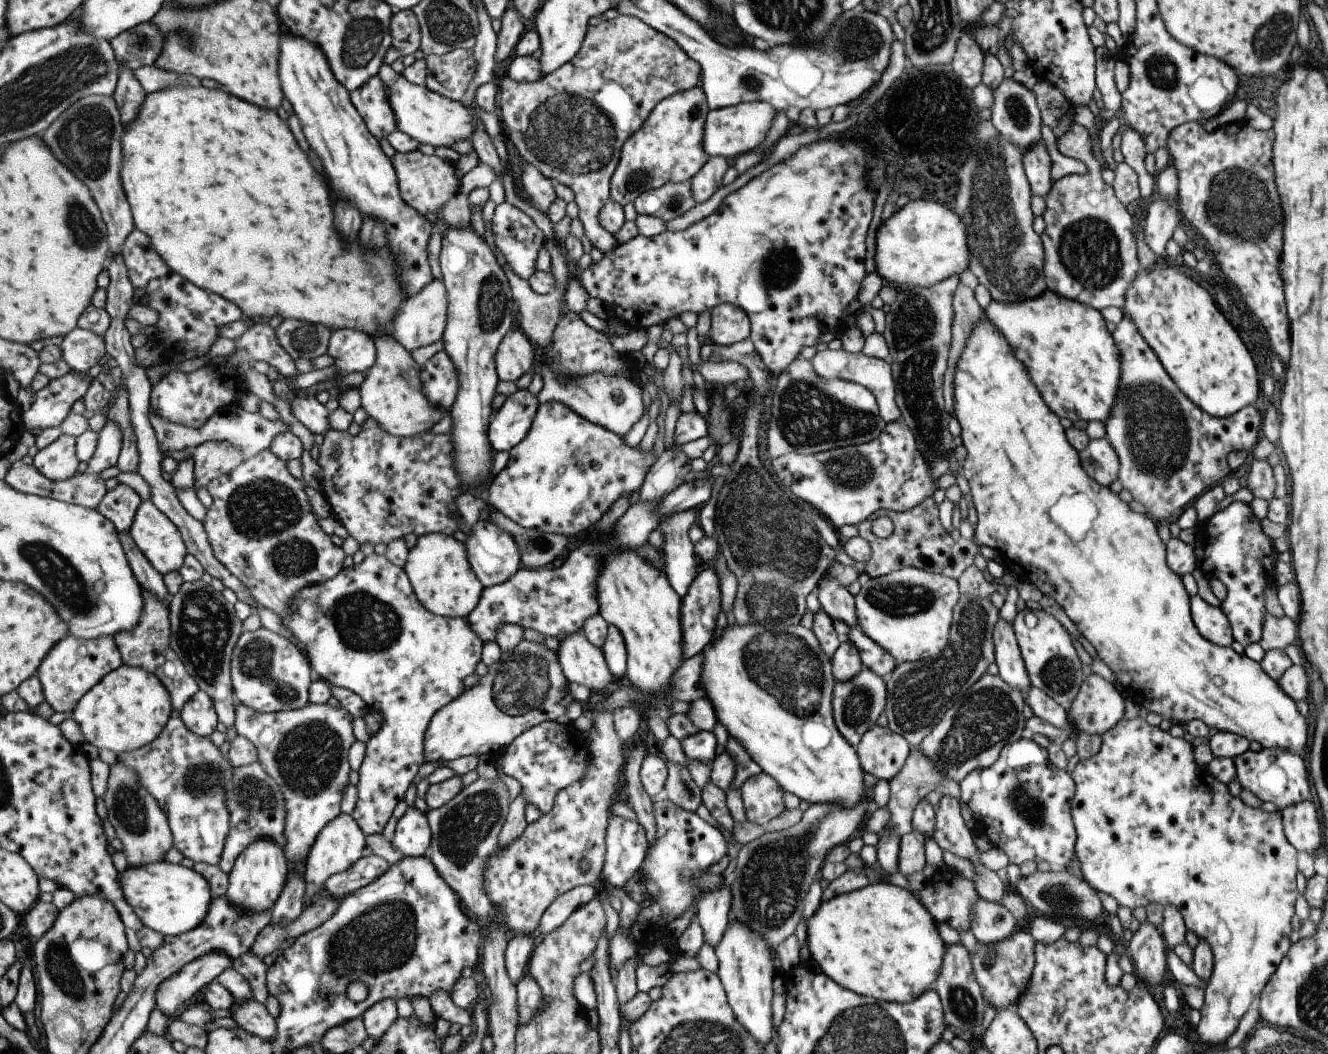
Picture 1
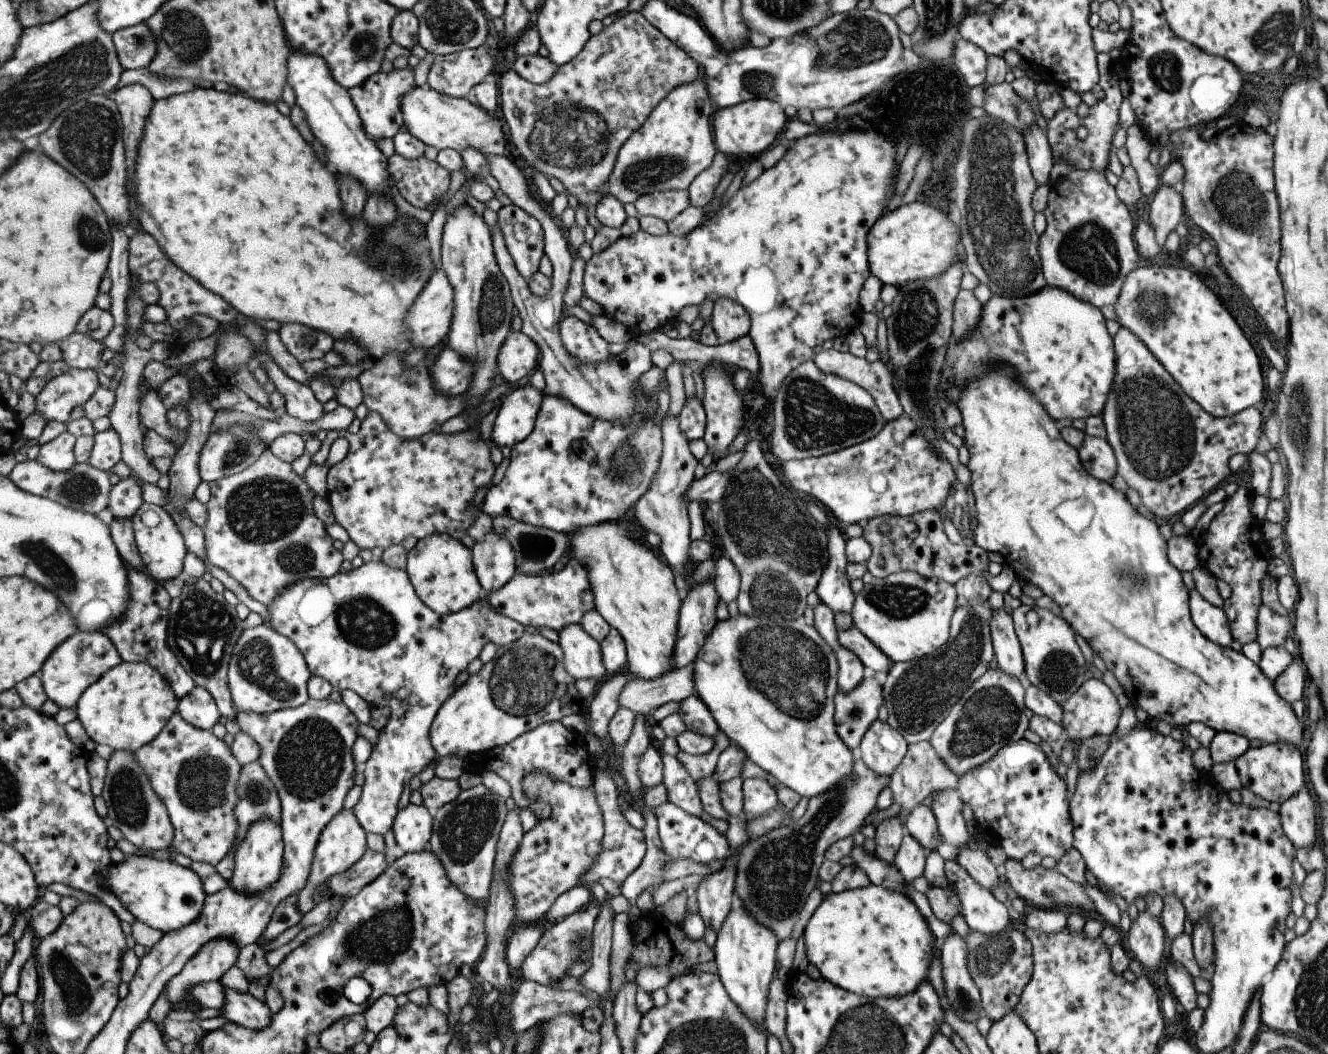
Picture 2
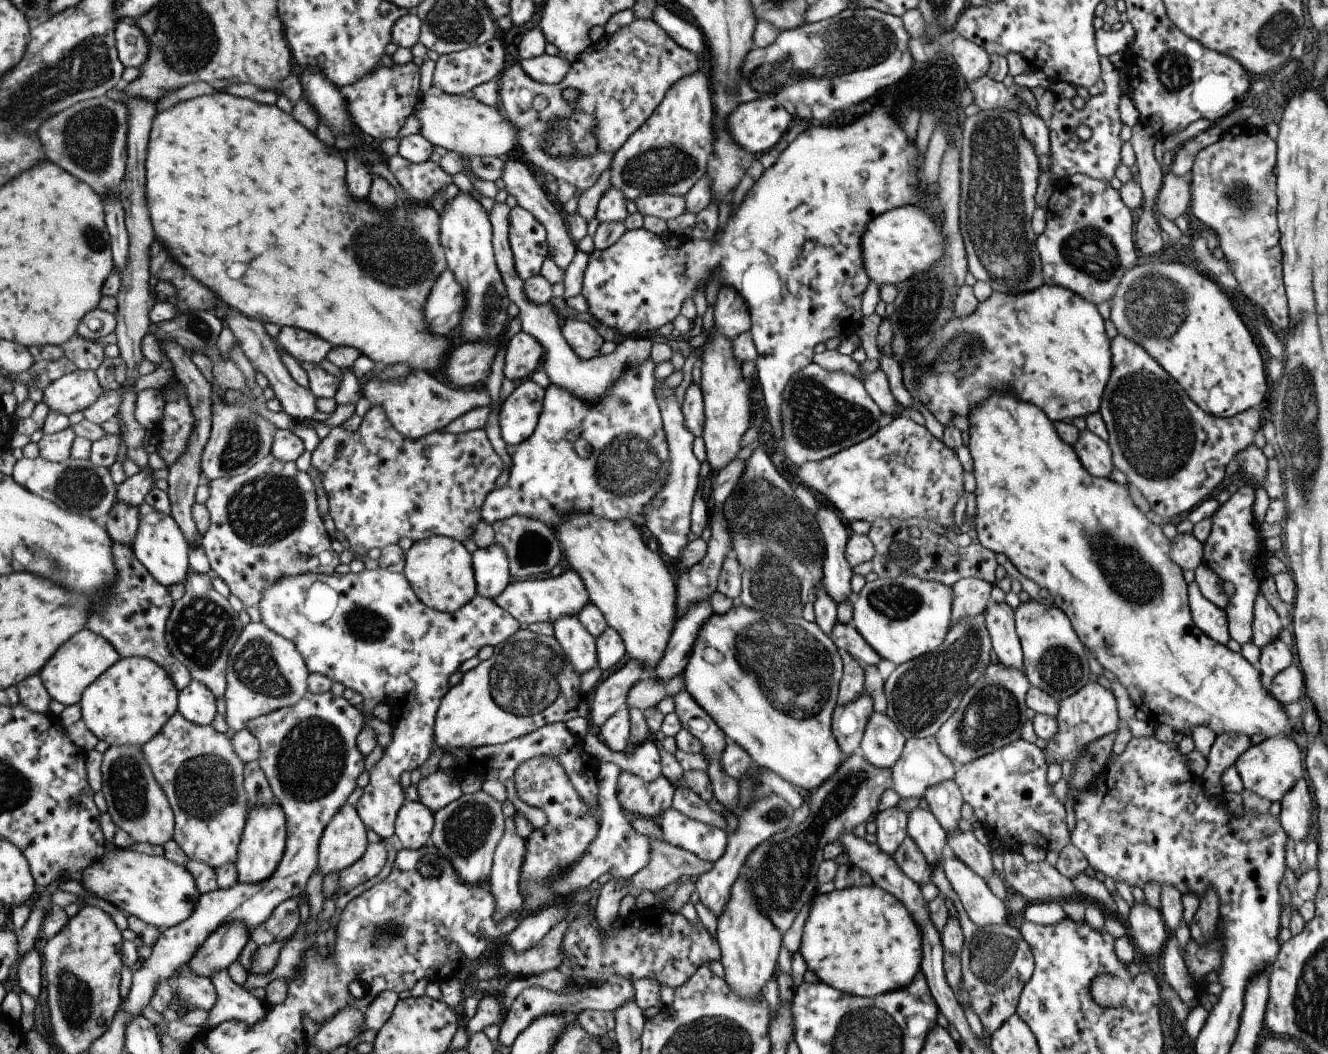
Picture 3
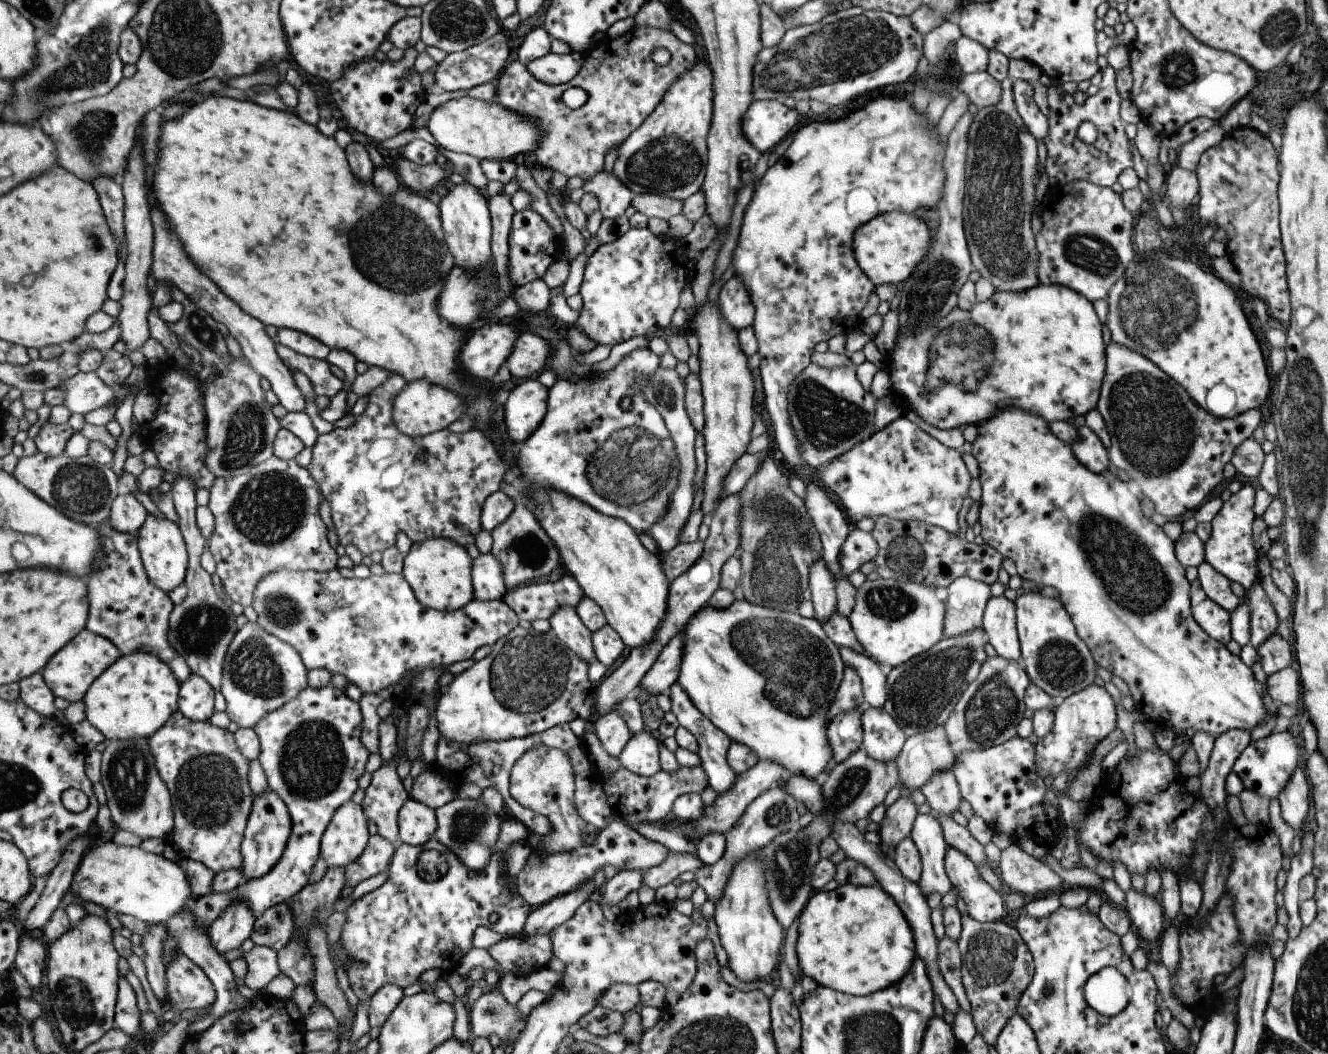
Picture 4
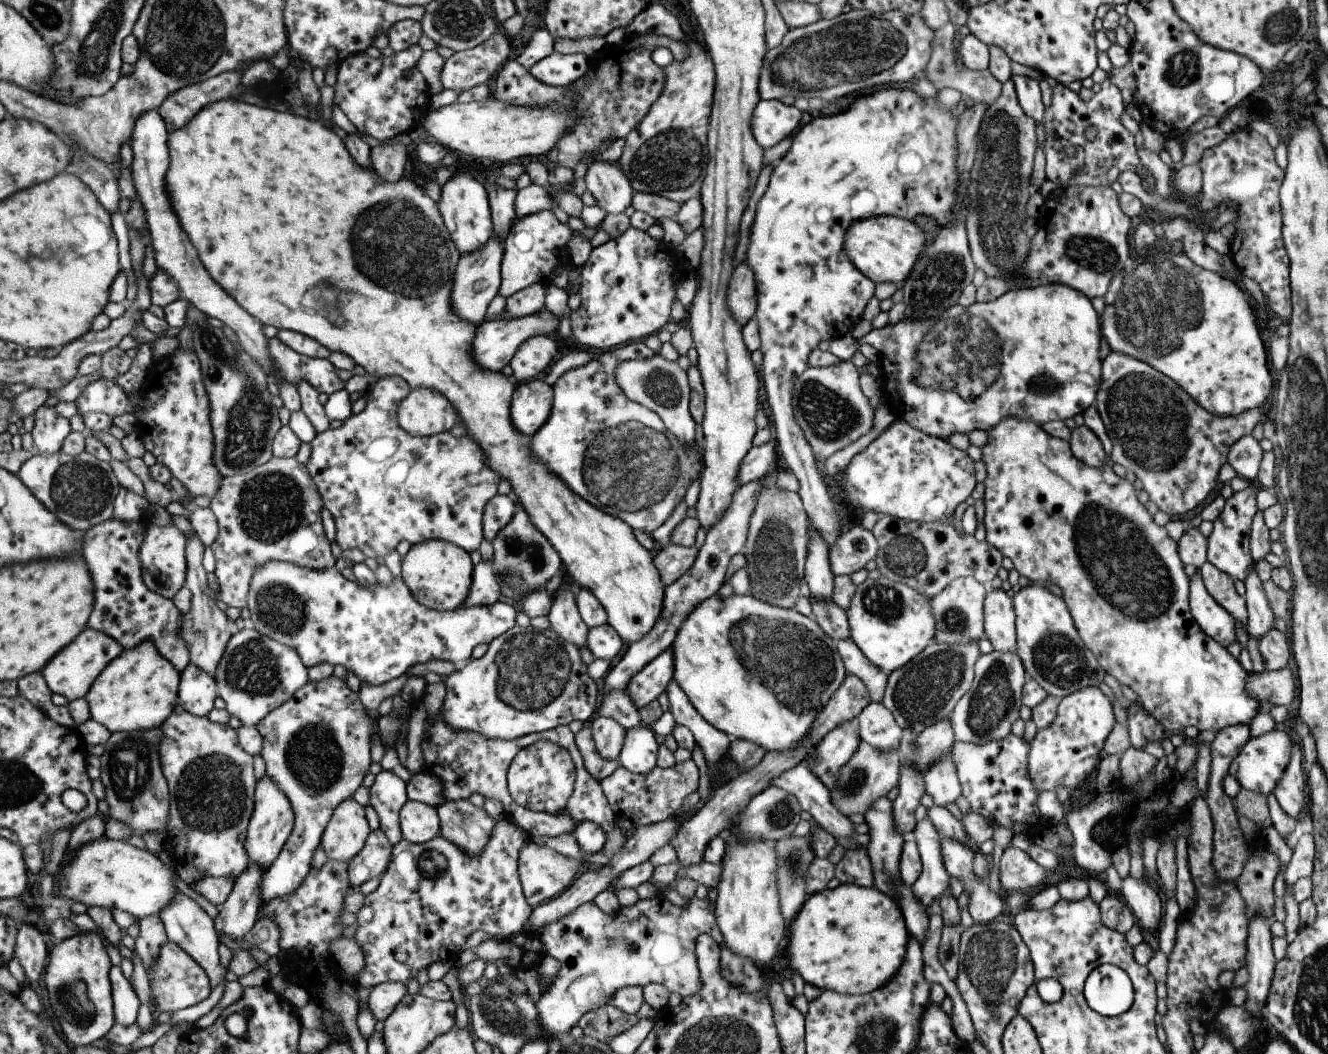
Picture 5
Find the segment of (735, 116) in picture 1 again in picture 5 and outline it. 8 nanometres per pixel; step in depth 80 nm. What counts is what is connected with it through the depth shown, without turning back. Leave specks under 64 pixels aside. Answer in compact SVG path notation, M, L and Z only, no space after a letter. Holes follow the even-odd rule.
M760 99L751 112L751 134L762 149L771 148L790 137L799 127L802 113L778 100Z

